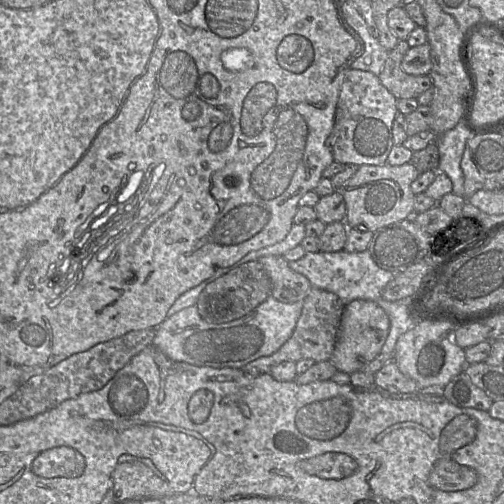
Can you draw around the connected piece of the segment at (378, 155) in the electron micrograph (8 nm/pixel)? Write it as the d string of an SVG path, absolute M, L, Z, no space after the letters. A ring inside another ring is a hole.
M349 69L344 76L336 105L335 121L328 145L335 162L343 165L385 165L388 155L394 146L392 126L398 113L397 99L380 82L377 75L362 70Z

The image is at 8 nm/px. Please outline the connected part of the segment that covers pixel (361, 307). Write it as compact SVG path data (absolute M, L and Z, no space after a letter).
M368 300L349 302L344 307L330 362L338 371L347 374L363 369L381 352L389 334L389 329L389 317L378 303Z

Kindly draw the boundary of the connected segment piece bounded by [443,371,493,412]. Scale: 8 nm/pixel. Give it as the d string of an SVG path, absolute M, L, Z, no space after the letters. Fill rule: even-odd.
M464 371L454 376L444 387L443 396L456 406L487 412L493 404L493 400L474 385Z

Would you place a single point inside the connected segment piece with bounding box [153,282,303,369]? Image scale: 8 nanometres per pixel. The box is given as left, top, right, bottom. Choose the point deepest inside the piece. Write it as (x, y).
(191, 335)

